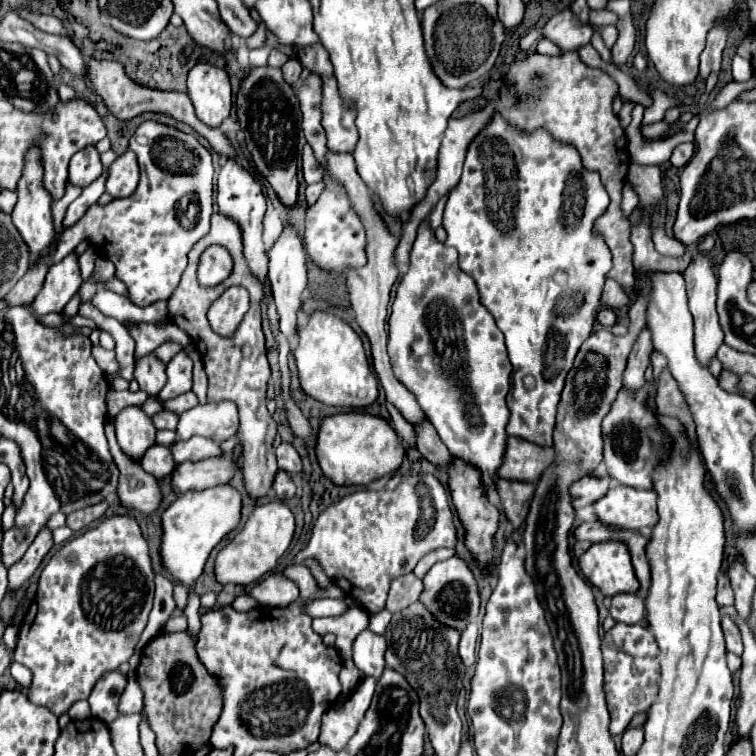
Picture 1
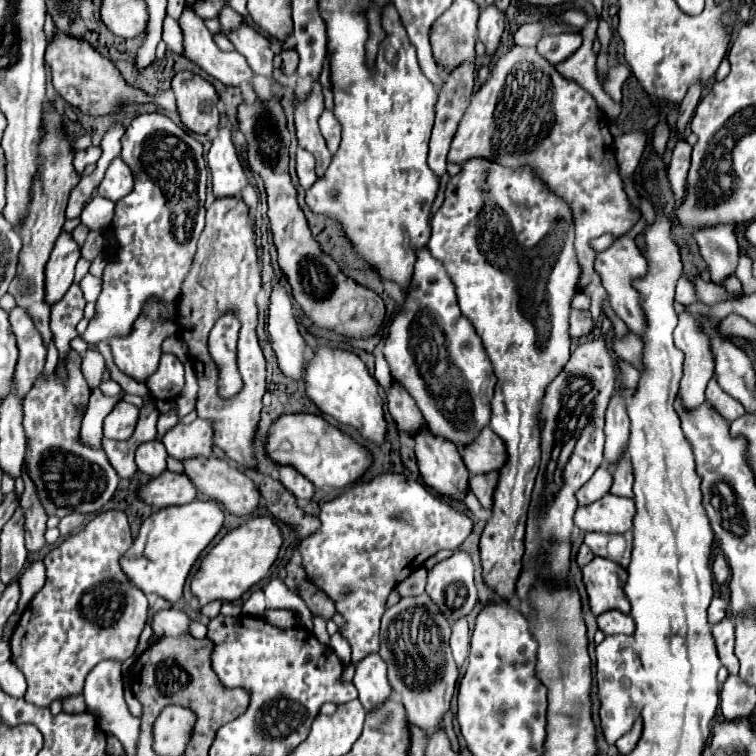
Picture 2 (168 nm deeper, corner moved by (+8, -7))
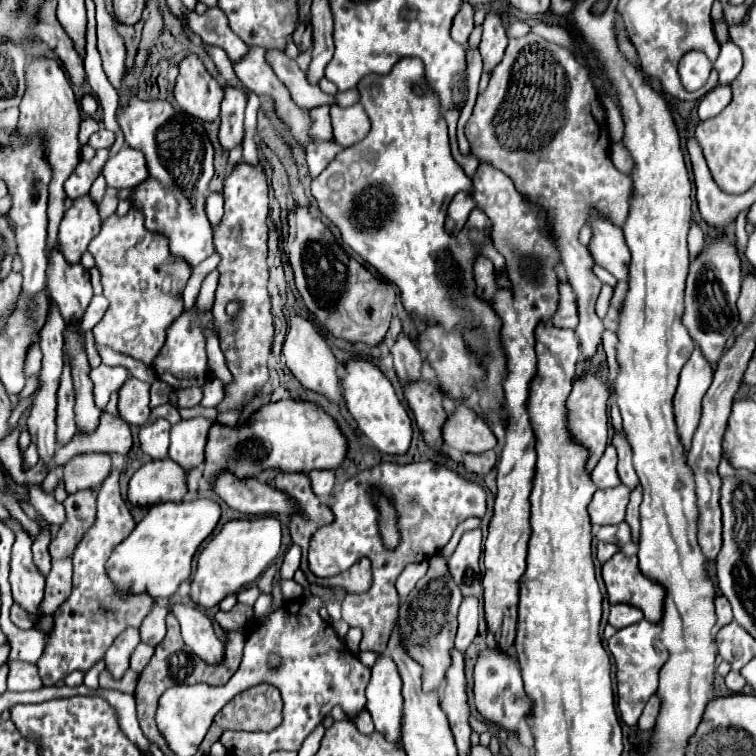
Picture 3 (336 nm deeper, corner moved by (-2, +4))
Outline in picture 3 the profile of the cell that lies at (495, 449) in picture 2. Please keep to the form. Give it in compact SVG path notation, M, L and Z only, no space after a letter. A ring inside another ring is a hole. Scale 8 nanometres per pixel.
M458 405L448 417L442 435L448 447L462 453L486 453L498 447L496 435L486 419L464 405Z

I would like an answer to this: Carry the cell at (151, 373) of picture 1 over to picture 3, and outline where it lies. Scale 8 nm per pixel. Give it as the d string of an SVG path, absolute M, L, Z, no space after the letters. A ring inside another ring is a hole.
M130 209L124 217L110 215L88 251L104 275L104 281L101 281L103 295L109 301L106 315L92 329L96 343L108 345L114 351L152 365L166 341L166 329L184 311L182 291L192 269L188 269L184 261L170 257L168 239L164 235L150 233L144 227L144 215L136 209Z

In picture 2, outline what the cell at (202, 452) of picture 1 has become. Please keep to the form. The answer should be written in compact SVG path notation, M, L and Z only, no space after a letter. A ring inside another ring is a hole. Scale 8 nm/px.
M214 456L212 458L190 458L190 460L184 460L184 472L192 480L198 492L202 492L210 500L220 502L224 510L228 510L234 516L252 514L260 504L260 492L254 486L252 478L246 472L234 468L234 464L226 460L218 460Z

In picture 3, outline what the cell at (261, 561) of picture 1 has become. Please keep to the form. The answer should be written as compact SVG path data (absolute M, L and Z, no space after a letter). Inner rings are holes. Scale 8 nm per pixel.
M272 515L256 519L236 519L228 521L218 535L214 535L202 549L192 579L190 597L202 607L218 605L226 595L238 593L246 585L254 583L266 567L278 557L282 545L280 521Z

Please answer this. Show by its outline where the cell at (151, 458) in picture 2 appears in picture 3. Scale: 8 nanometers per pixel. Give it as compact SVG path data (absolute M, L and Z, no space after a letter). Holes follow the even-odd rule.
M158 419L152 425L140 427L140 449L150 455L152 459L166 459L168 457L168 435L170 435L170 423L164 419Z

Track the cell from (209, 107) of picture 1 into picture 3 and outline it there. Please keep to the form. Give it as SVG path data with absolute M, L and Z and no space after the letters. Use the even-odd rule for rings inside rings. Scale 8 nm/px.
M188 55L178 69L180 73L174 87L178 105L196 119L216 121L224 99L224 87L206 71L196 55Z

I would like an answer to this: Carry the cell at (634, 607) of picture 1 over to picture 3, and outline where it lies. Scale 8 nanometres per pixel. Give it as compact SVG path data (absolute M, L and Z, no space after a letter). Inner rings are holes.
M618 603L618 605L612 605L610 607L610 617L608 617L608 623L614 625L616 629L622 629L622 627L628 627L632 623L638 623L644 615L640 613L640 609L628 605L628 603Z

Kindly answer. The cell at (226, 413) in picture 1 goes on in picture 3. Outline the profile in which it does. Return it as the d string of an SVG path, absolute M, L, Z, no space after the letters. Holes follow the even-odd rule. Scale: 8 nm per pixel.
M194 417L172 425L168 457L186 471L200 465L204 461L208 431L212 425L214 419L206 419L206 417Z

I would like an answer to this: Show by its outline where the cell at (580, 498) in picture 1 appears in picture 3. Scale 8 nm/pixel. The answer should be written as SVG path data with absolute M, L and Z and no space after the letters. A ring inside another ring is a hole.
M612 445L606 447L602 459L592 471L592 481L598 489L610 489L610 487L620 485L620 477L616 473L616 449Z

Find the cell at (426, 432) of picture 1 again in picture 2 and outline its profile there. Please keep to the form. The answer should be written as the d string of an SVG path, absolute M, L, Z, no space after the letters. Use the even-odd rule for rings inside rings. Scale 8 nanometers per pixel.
M392 380L392 388L386 392L388 398L388 410L398 426L400 432L418 432L422 428L422 412L418 412L418 406L414 404L414 398L396 382Z

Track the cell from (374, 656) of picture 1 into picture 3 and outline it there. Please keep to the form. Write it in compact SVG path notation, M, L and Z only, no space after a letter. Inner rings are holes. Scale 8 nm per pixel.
M378 655L372 665L372 677L366 689L366 709L370 711L376 731L388 741L400 741L402 719L402 679L390 655Z

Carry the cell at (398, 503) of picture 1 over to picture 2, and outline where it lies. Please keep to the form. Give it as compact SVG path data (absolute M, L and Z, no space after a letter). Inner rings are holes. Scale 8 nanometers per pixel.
M380 474L368 482L350 486L344 494L320 508L320 530L300 542L302 564L308 580L336 600L336 612L344 618L340 634L350 642L352 664L366 658L370 652L378 652L380 618L386 610L386 598L404 578L420 568L430 556L440 550L458 550L460 544L472 532L472 520L458 512L448 502L432 496L432 492L418 480L404 474Z

